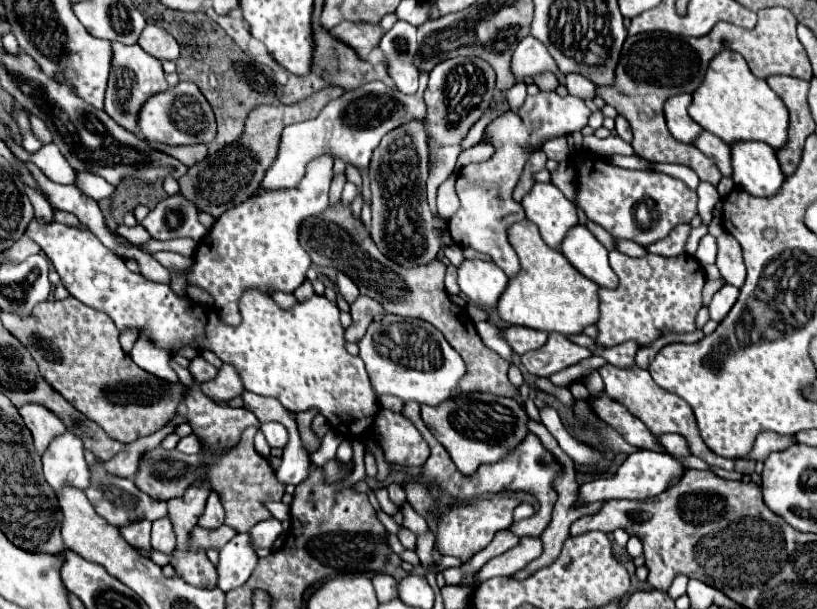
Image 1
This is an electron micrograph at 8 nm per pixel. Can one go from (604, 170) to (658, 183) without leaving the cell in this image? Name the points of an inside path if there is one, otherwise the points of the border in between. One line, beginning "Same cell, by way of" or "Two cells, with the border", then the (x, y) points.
Same cell, by way of (631, 175)

